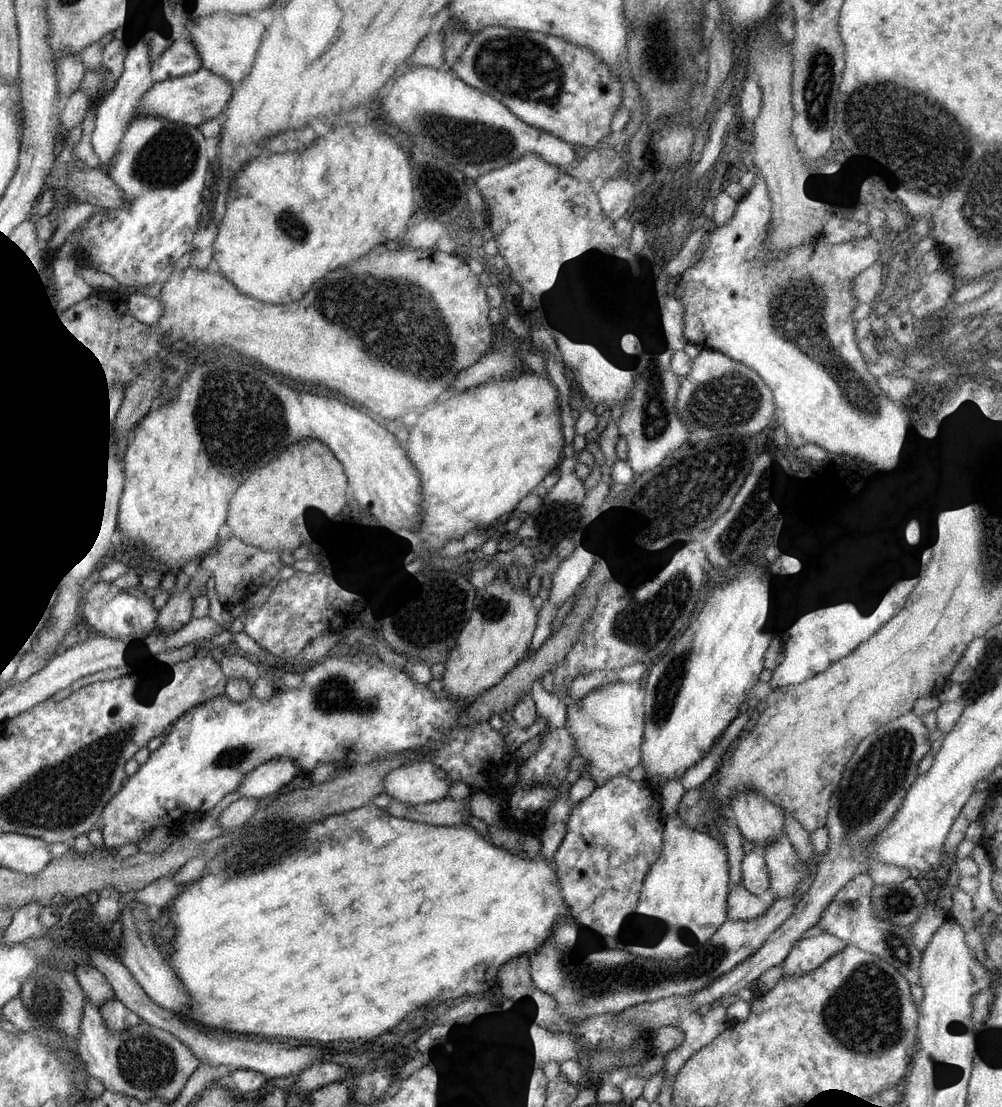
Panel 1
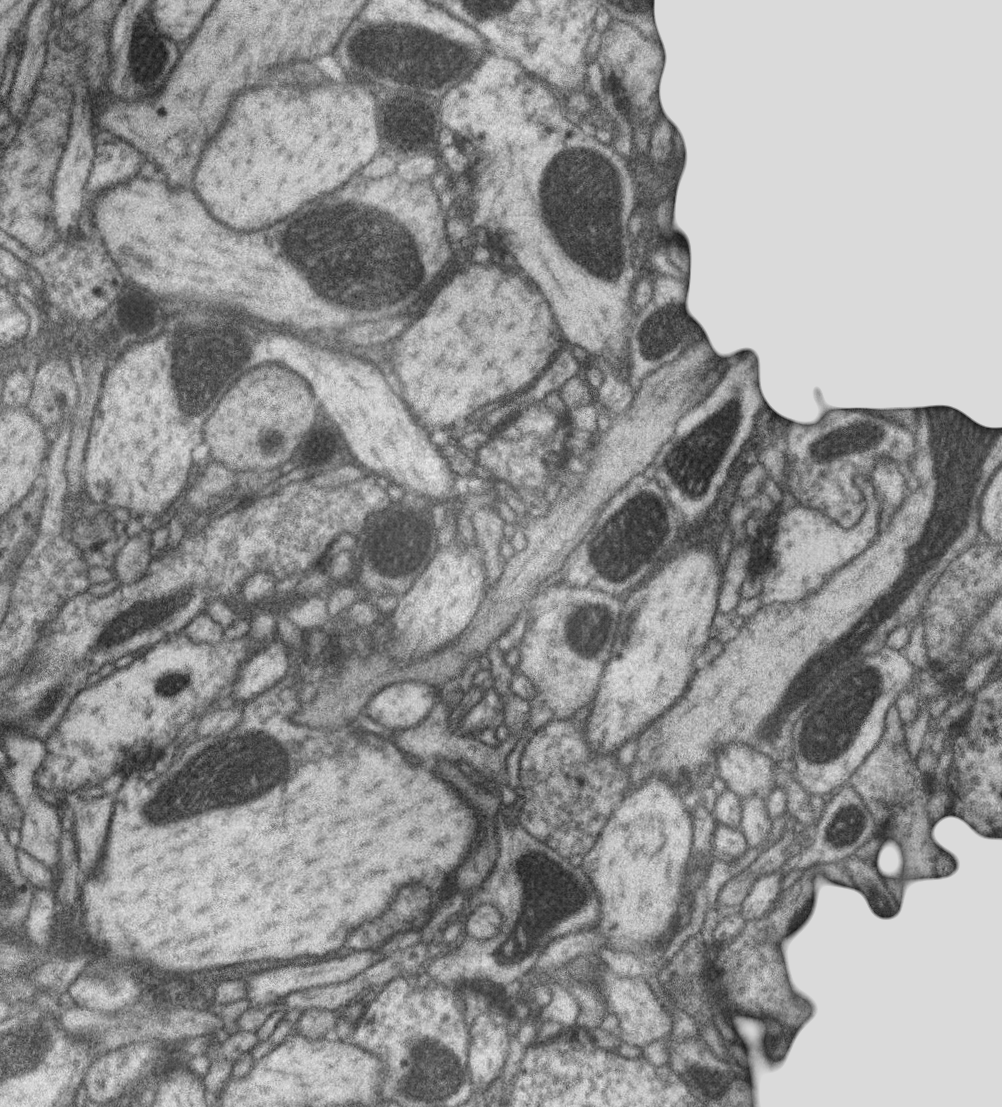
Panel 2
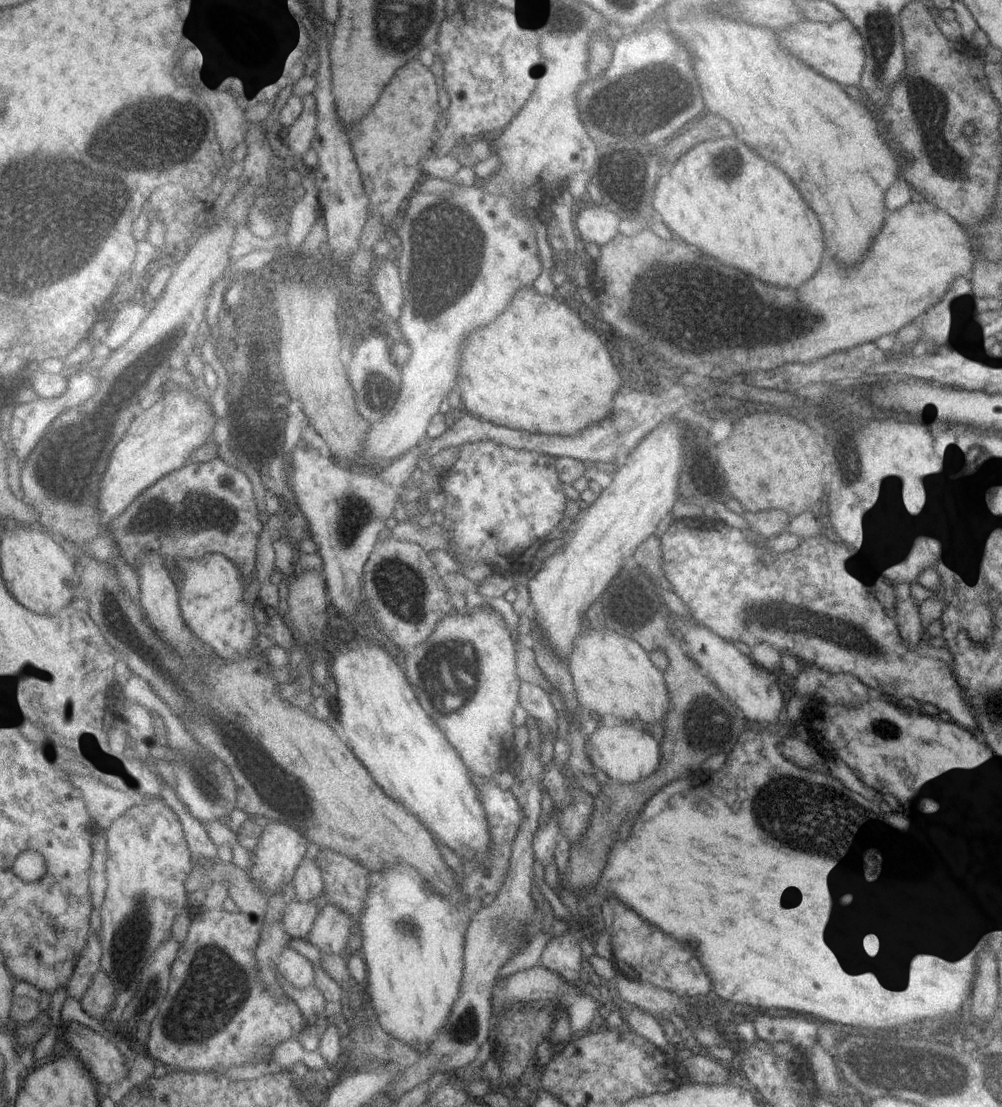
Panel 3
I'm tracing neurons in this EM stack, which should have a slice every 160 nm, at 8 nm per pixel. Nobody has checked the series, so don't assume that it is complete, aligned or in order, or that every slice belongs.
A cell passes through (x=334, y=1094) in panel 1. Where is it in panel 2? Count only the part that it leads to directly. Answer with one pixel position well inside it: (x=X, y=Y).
(x=316, y=1024)

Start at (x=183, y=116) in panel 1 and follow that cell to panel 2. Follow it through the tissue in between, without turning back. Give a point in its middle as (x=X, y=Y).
(x=178, y=12)

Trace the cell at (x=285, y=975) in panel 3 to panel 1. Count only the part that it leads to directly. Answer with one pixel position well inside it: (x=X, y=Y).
(x=808, y=954)

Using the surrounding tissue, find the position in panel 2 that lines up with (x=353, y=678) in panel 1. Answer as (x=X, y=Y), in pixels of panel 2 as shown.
(x=320, y=598)

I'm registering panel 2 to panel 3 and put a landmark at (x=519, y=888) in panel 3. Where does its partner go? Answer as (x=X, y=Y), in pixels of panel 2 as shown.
(x=524, y=840)

